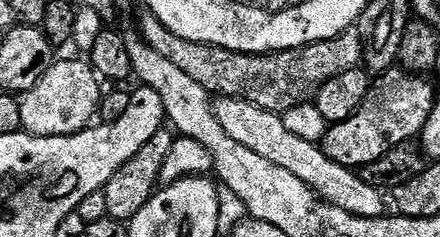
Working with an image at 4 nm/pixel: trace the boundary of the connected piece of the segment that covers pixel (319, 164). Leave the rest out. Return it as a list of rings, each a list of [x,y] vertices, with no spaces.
[[[220,98],[211,105],[212,113],[216,116],[216,121],[226,130],[234,142],[246,146],[258,158],[266,158],[274,166],[282,166],[282,170],[290,170],[307,184],[317,197],[325,205],[332,208],[340,208],[349,216],[365,216],[371,220],[383,217],[384,200],[381,189],[368,184],[363,180],[363,175],[357,174],[353,169],[344,168],[338,162],[334,162],[324,152],[323,147],[317,146],[313,141],[304,140],[301,136],[296,136],[284,125],[283,115],[275,112],[267,112],[258,106],[254,106],[245,100],[235,98]]]

